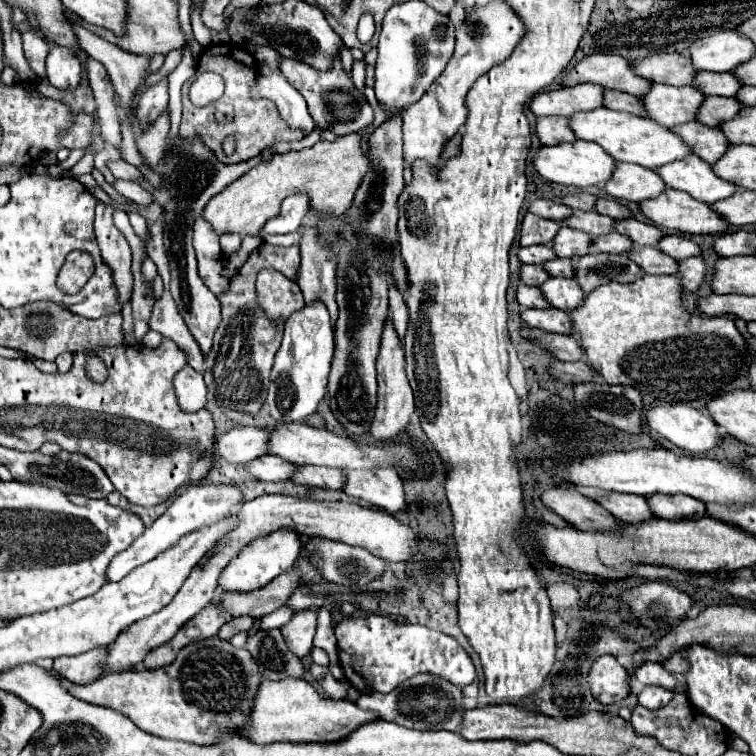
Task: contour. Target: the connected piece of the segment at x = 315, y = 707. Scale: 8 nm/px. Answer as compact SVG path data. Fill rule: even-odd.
M305 679L263 681L255 697L255 707L245 733L255 743L335 743L351 735L357 727L381 719L373 711L361 711L353 701L329 701L317 693Z

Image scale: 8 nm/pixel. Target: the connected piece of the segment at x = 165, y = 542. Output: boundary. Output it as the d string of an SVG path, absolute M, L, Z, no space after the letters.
M193 485L193 487L187 487L185 493L177 495L173 505L151 527L147 527L147 531L133 543L133 547L129 547L127 551L121 551L121 555L113 557L113 561L109 563L109 567L105 571L107 581L123 579L135 567L151 561L161 551L165 551L167 547L175 545L177 539L181 539L181 535L191 533L191 531L195 531L195 529L199 529L203 525L217 523L219 519L227 517L231 513L231 509L239 501L241 501L241 491L237 487L225 487L225 485Z

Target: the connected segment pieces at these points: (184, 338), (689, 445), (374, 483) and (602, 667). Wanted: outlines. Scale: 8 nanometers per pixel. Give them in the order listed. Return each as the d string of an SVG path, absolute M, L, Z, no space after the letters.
M163 291L161 299L155 303L151 319L149 319L149 329L153 329L153 331L161 333L165 339L171 339L173 343L177 343L177 347L185 353L187 363L195 371L203 371L205 359L201 355L201 349L199 349L197 341L193 339L193 335L189 333L187 325L183 323L183 317L179 315L171 293Z
M683 403L651 407L645 413L645 421L653 431L693 455L707 453L721 441L717 423Z
M395 469L351 471L343 491L355 499L363 499L373 507L387 511L389 515L407 513L403 481Z
M603 655L589 669L589 687L593 697L603 705L621 701L629 695L627 679L627 669L621 667L613 655Z

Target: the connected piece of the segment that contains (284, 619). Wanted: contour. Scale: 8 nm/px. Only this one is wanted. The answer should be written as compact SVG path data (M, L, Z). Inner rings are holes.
M281 607L265 617L261 617L259 621L259 629L271 629L271 627L283 627L285 623L289 623L289 619L293 617L293 613L287 607Z

